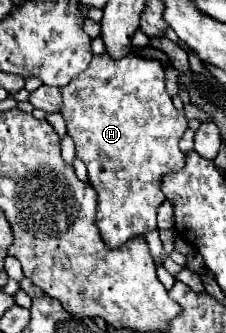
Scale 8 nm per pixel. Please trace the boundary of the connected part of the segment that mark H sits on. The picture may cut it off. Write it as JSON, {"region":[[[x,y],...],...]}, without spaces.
{"region":[[[108,54],[92,56],[90,66],[88,66],[80,76],[72,78],[70,84],[66,84],[66,86],[62,88],[62,116],[64,116],[66,124],[68,124],[68,136],[70,136],[70,138],[74,140],[74,144],[76,144],[76,156],[86,164],[88,176],[90,176],[90,184],[92,184],[92,188],[94,188],[96,194],[98,194],[96,226],[98,226],[98,230],[100,230],[100,236],[102,236],[104,244],[106,244],[108,248],[118,248],[118,246],[122,246],[126,240],[130,240],[130,238],[134,238],[134,236],[146,236],[148,232],[158,230],[158,226],[156,226],[156,212],[158,212],[158,206],[166,200],[166,196],[164,196],[160,184],[162,184],[162,178],[164,178],[168,172],[178,172],[178,170],[184,168],[186,154],[178,148],[178,142],[180,142],[184,130],[188,128],[188,120],[184,118],[184,114],[176,112],[176,108],[174,108],[174,104],[172,104],[172,98],[170,98],[168,92],[166,92],[166,78],[164,78],[164,68],[160,66],[160,62],[156,62],[156,60],[146,60],[146,58],[138,56],[138,54],[128,54],[128,56],[120,58],[120,60],[114,60],[114,58],[110,58]]]}

